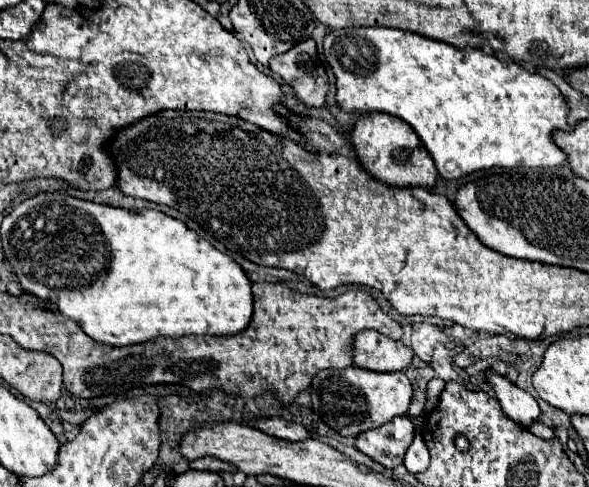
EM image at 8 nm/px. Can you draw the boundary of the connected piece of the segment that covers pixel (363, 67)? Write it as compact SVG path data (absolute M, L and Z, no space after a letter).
M361 27L361 29L341 29L341 31L329 31L325 35L323 41L323 53L327 51L327 63L333 69L335 77L337 77L337 93L335 93L335 103L341 111L345 113L389 113L395 115L399 119L403 119L405 123L409 123L415 133L419 135L419 139L425 143L425 147L429 149L433 161L437 163L437 171L441 177L453 181L453 179L461 179L473 171L479 169L491 169L491 167L515 167L515 165L525 165L528 168L550 168L560 166L565 163L565 153L561 153L555 143L551 141L551 133L555 129L567 129L567 105L563 95L559 93L559 89L547 81L541 75L529 73L527 69L523 69L521 65L513 63L513 61L499 61L495 55L487 55L483 51L477 49L457 49L457 47L449 47L445 43L437 43L435 39L425 39L421 35L413 35L409 31L397 31L397 29L385 29L385 27Z

